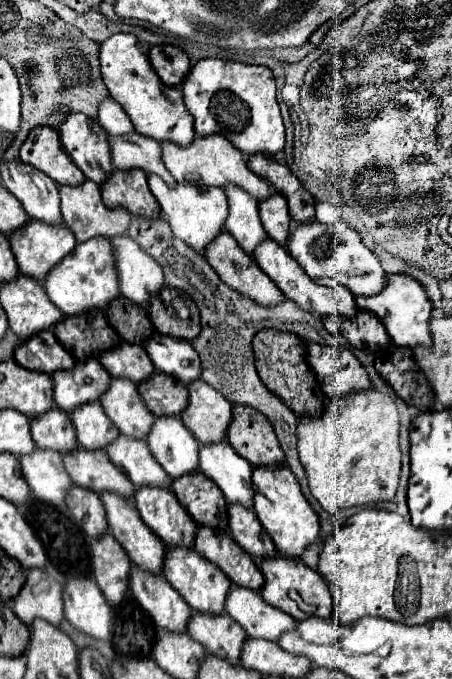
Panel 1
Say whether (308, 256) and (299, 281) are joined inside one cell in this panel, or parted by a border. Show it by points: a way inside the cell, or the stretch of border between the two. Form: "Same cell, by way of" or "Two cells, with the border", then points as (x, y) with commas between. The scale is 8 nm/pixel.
Two cells, with the border (287, 247), (291, 256), (299, 263), (305, 274), (315, 284), (328, 287), (345, 287), (355, 297)

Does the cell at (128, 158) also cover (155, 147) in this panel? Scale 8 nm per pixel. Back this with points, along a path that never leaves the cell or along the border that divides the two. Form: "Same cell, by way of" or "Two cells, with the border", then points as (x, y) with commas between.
Same cell, by way of (144, 159)

